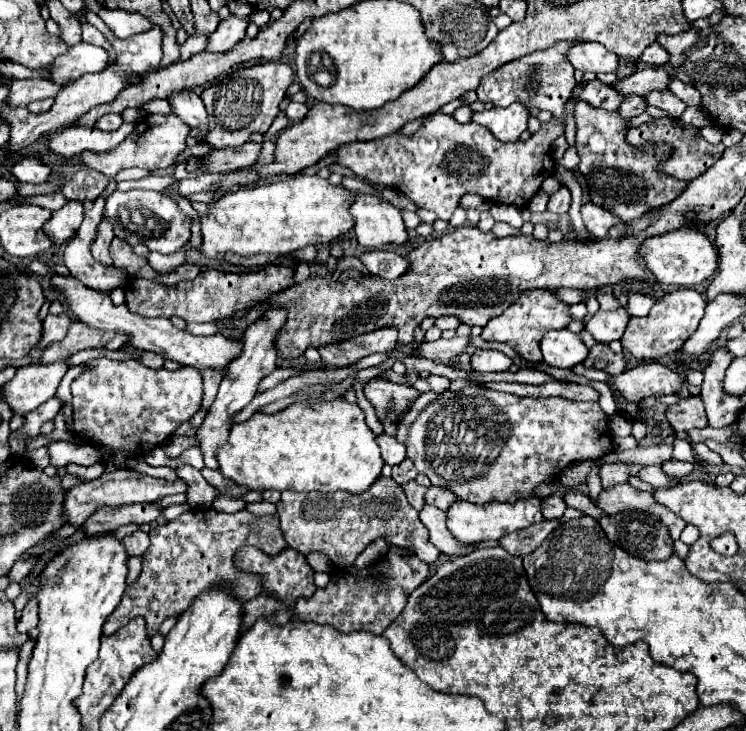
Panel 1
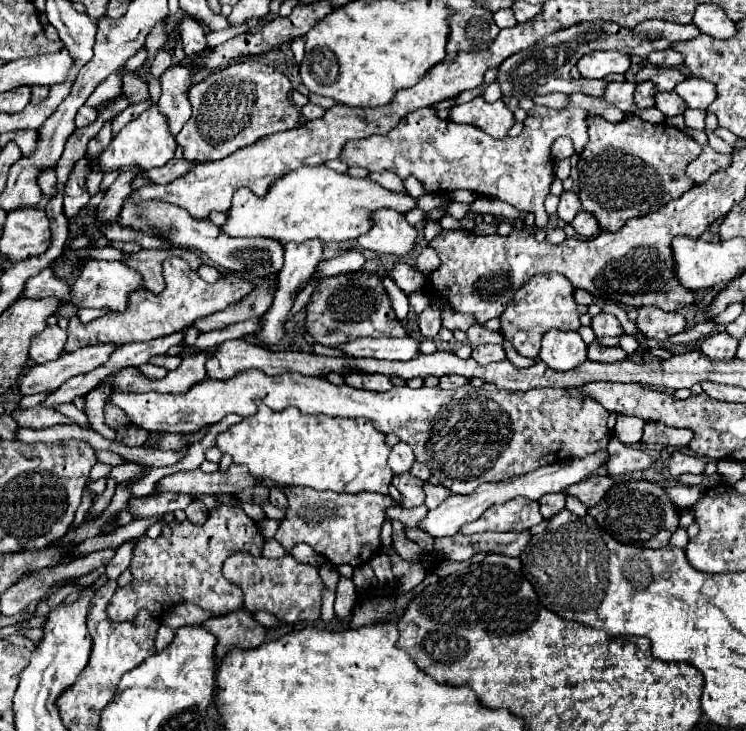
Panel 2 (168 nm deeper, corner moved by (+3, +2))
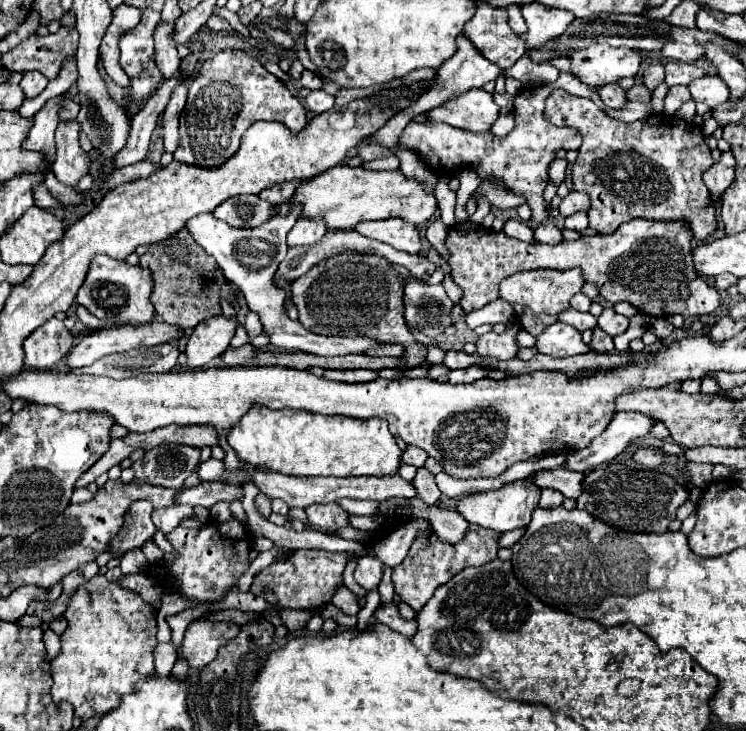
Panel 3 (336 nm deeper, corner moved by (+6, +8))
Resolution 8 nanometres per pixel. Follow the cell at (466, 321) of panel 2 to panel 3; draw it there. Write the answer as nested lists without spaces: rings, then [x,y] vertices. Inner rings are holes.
[[[494,300],[490,302],[488,306],[480,308],[480,310],[474,310],[470,314],[466,314],[466,324],[470,328],[476,328],[476,326],[482,326],[482,324],[510,324],[514,322],[514,312],[510,308],[510,304],[506,304],[504,300]]]

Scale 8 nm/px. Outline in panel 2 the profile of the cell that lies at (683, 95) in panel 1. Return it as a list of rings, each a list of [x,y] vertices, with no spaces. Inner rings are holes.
[[[685,78],[675,86],[675,92],[687,102],[689,108],[707,110],[707,106],[715,100],[715,86],[703,78]]]

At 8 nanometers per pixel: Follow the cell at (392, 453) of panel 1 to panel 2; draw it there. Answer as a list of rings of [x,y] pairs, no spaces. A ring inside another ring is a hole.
[[[397,442],[393,448],[391,448],[391,454],[389,454],[389,468],[393,470],[393,474],[403,474],[411,468],[411,464],[415,462],[415,456],[413,456],[413,450],[405,444],[405,442]]]

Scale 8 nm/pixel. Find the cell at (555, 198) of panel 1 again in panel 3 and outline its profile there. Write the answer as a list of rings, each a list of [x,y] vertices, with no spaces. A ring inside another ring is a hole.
[[[572,190],[572,192],[562,200],[558,212],[566,218],[566,216],[576,214],[576,212],[588,212],[588,208],[590,208],[590,198],[588,198],[588,194],[584,194],[584,192],[574,192],[574,190]]]

